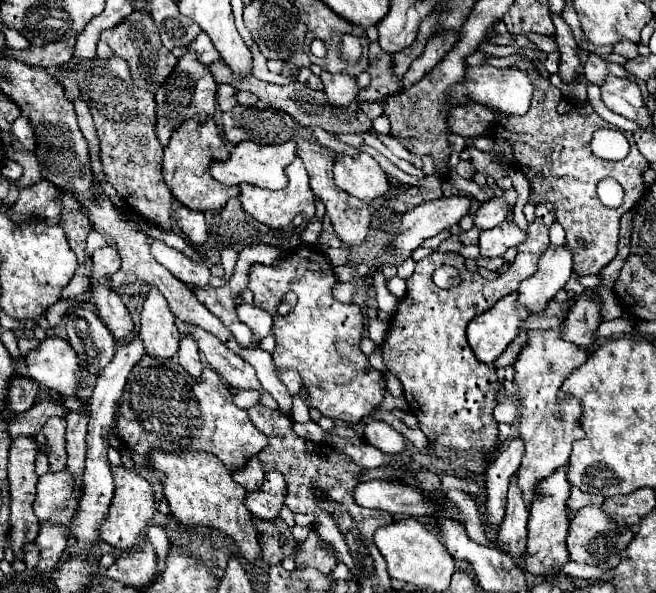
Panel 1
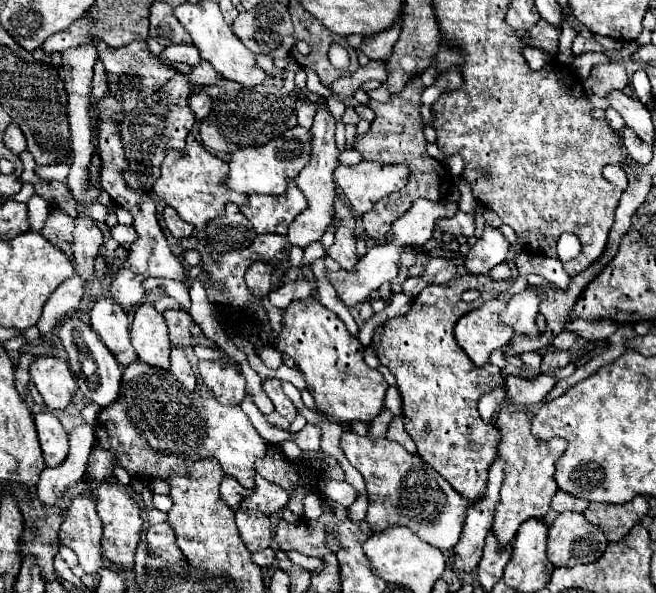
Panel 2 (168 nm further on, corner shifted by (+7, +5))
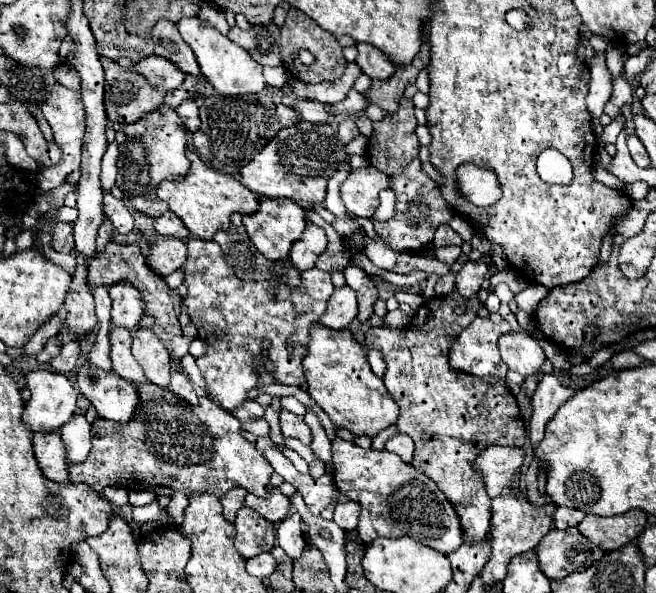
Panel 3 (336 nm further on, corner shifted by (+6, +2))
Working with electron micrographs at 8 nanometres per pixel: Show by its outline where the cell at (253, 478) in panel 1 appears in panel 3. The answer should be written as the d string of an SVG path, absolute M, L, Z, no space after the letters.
M232 488L232 490L220 500L220 502L222 502L222 508L224 508L224 518L226 518L228 522L234 522L236 512L242 508L246 494L248 494L248 492L246 492L244 488Z

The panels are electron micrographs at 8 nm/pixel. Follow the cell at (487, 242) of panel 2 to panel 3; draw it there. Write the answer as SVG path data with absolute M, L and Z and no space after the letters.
M466 262L464 266L462 266L462 270L456 274L456 290L458 290L458 294L462 296L462 298L472 298L472 296L476 296L478 294L478 290L480 290L480 286L482 286L482 282L484 282L484 276L488 274L488 266L486 266L486 262Z

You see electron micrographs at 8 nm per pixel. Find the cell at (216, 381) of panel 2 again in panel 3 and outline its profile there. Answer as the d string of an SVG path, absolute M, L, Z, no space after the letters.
M188 238L186 246L188 246L188 258L180 268L184 272L184 284L188 288L188 294L184 298L184 306L186 306L190 320L198 328L198 338L206 344L206 354L196 358L196 362L198 362L198 368L202 370L202 374L206 378L206 384L212 390L212 396L220 402L220 406L230 412L236 406L240 406L242 402L246 402L248 400L246 394L252 388L256 388L256 384L258 384L256 358L262 354L260 340L264 336L268 336L272 340L272 346L266 354L266 358L268 358L266 364L268 364L268 372L274 376L274 380L278 384L306 388L306 378L302 372L302 360L308 354L308 340L310 340L308 330L312 324L316 324L320 320L320 316L324 314L326 302L334 292L334 286L330 282L330 274L322 272L318 268L312 268L312 270L302 274L302 288L296 288L296 290L288 288L278 278L268 280L268 282L244 282L226 264L224 254L216 242L212 242L212 240L204 242L200 238Z

